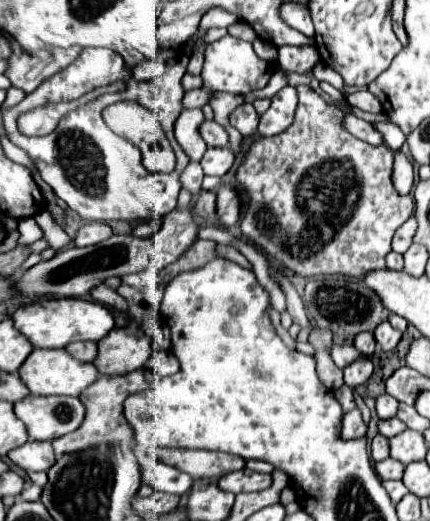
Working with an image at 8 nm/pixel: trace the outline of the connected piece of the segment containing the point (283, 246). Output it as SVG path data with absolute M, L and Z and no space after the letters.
M297 86L297 94L299 94L299 104L297 106L301 106L301 108L297 108L293 124L285 132L281 132L277 136L271 136L271 138L255 136L253 142L249 144L247 152L245 152L245 158L243 158L241 166L235 172L235 180L241 186L241 190L245 192L245 196L247 196L245 214L241 218L243 236L247 236L251 244L259 246L263 250L263 254L273 258L279 266L289 268L297 276L305 276L305 278L327 276L327 274L343 274L343 276L359 278L369 270L385 268L385 254L391 250L391 240L393 240L395 230L413 214L413 198L401 196L393 188L393 180L391 180L391 174L393 174L393 152L387 146L369 146L367 142L361 142L359 138L355 138L349 132L345 132L343 126L341 126L341 120L343 120L345 112L339 106L335 106L331 102L325 102L311 86Z

